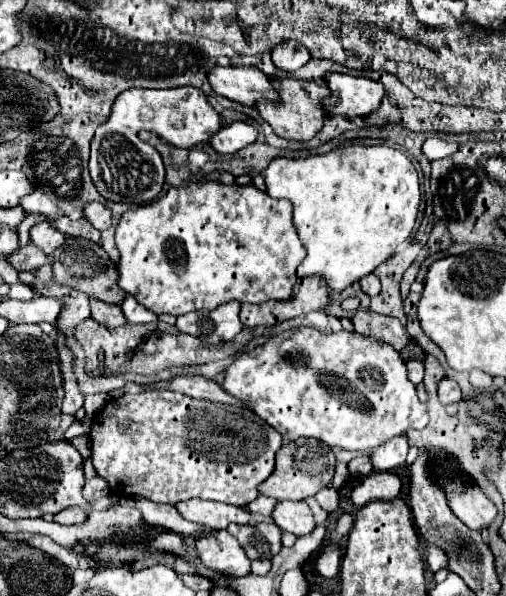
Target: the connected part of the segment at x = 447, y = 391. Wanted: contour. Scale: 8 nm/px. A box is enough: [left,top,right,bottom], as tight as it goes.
[438,378,462,404]

